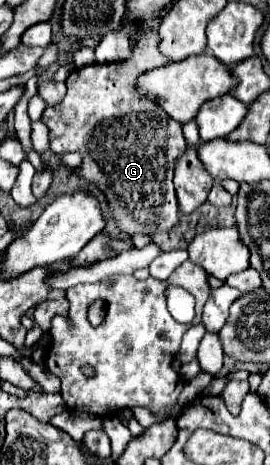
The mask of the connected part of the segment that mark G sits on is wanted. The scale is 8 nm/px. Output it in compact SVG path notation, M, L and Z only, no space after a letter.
M146 33L126 63L94 63L74 69L66 79L68 93L62 103L56 107L46 107L42 115L42 123L46 123L50 129L50 149L78 151L82 155L82 165L72 169L74 177L98 187L104 193L110 215L116 219L118 229L126 235L152 235L158 231L170 231L180 223L172 177L176 159L188 149L188 143L182 135L182 125L172 121L172 117L168 117L156 103L136 93L136 77L140 73L168 63L168 59L156 49L156 43L156 35Z

